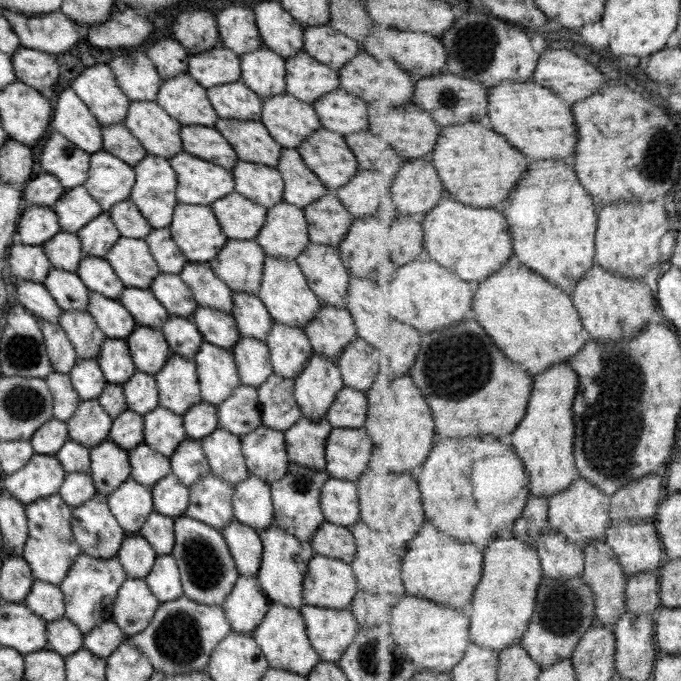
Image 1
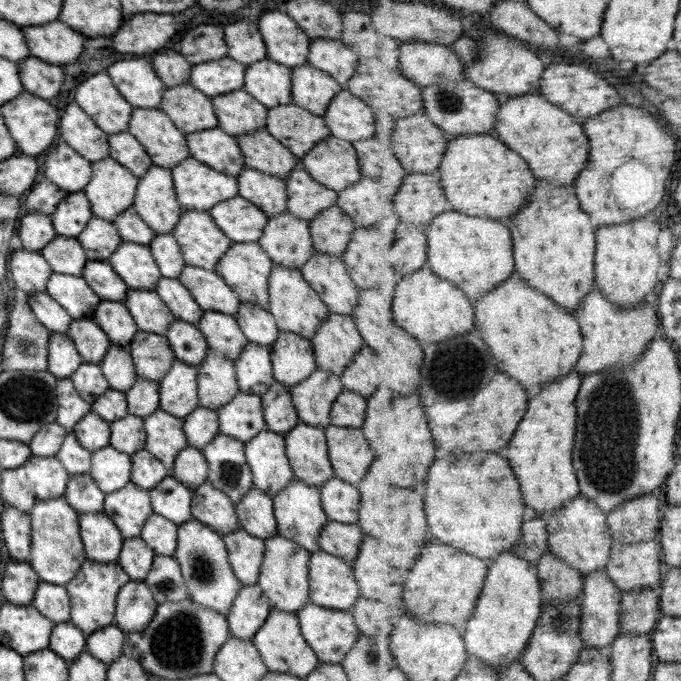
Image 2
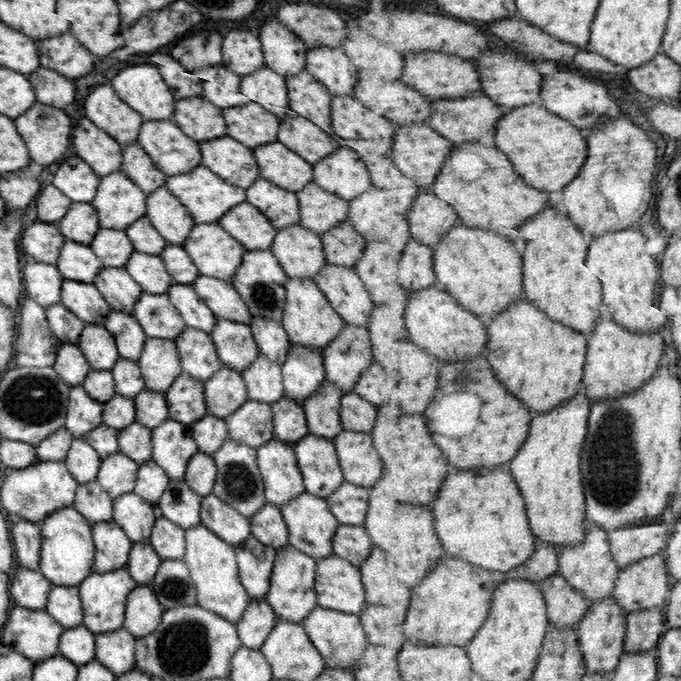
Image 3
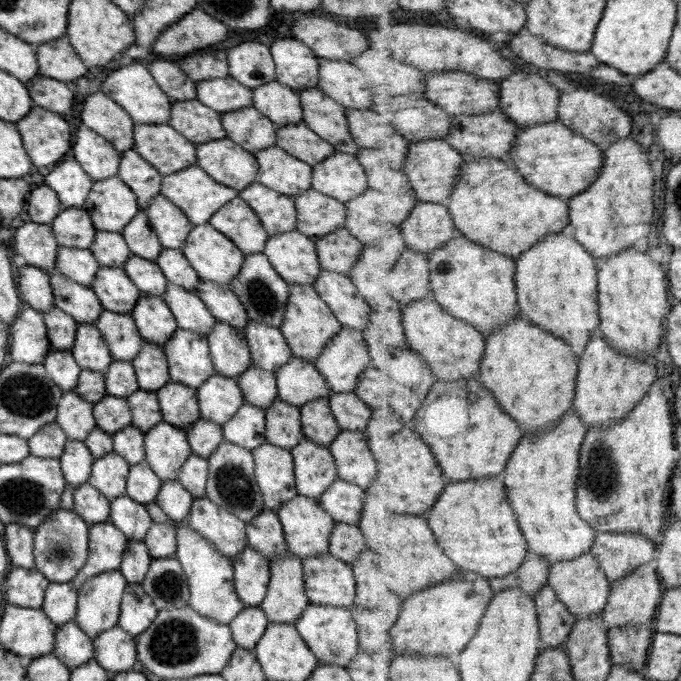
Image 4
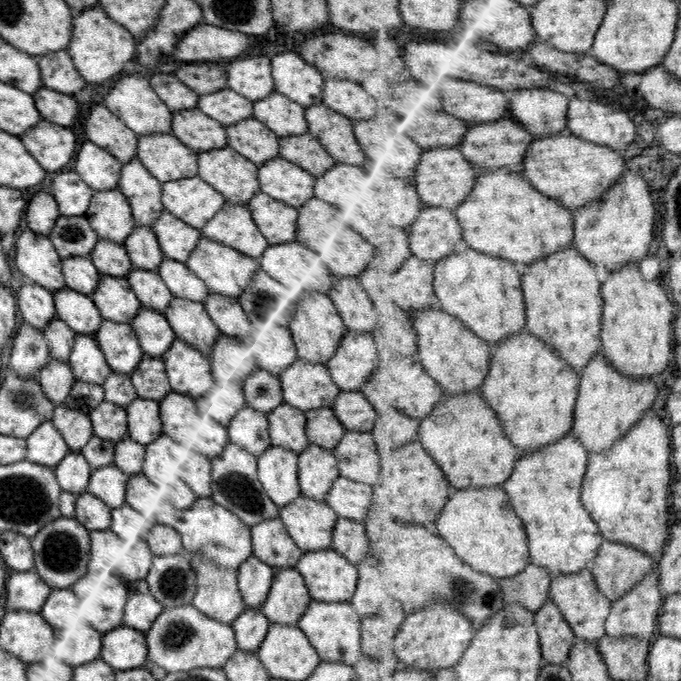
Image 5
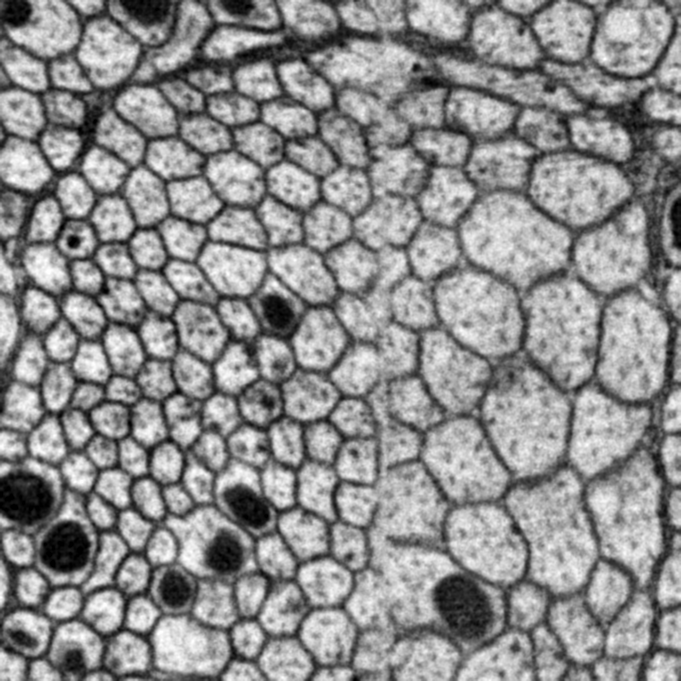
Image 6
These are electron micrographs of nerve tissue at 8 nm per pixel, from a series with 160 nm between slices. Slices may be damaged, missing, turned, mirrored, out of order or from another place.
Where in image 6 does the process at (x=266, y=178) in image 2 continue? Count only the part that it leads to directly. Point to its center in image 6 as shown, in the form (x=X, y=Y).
(x=283, y=226)

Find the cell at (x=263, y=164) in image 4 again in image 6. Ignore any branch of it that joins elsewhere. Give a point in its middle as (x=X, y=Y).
(x=290, y=184)

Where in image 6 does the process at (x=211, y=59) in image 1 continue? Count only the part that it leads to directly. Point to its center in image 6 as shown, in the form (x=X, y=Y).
(x=235, y=111)

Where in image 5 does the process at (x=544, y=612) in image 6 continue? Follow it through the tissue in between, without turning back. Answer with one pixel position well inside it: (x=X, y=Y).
(x=533, y=588)

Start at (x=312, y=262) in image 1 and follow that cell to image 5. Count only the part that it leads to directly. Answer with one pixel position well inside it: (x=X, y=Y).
(x=353, y=307)

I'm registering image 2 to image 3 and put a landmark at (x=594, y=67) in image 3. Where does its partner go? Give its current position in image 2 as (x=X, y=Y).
(x=602, y=70)

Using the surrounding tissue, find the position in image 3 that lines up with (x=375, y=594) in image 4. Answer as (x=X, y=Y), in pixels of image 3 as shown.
(x=383, y=597)

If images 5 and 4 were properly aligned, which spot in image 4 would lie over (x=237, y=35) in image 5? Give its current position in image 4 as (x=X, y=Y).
(x=240, y=31)

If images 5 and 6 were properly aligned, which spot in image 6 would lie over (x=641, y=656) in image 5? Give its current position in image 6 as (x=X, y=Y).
(x=638, y=660)

